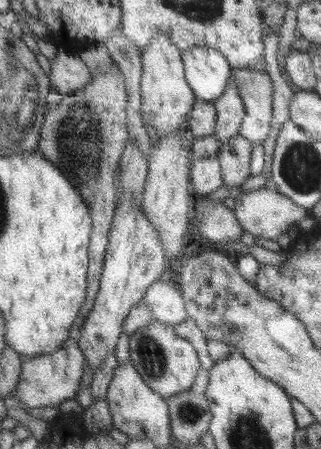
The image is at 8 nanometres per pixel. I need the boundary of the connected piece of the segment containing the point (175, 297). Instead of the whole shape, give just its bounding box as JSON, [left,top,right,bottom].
[143,274,188,326]

